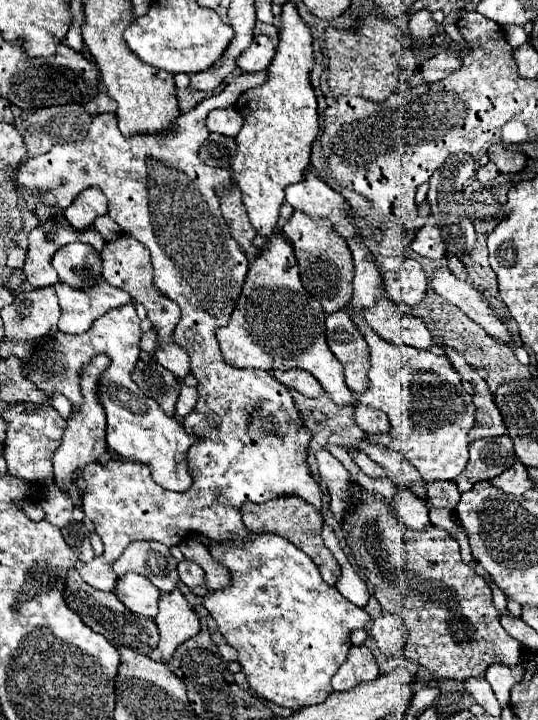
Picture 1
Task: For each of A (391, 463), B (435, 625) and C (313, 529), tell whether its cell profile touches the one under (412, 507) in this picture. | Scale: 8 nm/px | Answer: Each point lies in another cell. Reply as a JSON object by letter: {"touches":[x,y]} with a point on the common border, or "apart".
{"A":{"touches":[414,493]},"B":{"touches":[411,529]},"C":"apart"}

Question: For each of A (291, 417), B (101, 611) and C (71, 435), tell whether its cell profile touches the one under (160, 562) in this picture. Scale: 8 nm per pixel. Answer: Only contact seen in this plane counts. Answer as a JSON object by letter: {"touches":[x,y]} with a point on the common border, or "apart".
{"A":{"touches":[133,542]},"B":"apart","C":"apart"}

